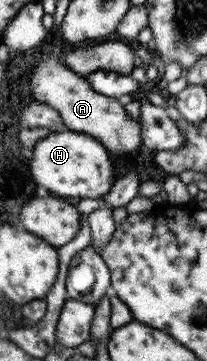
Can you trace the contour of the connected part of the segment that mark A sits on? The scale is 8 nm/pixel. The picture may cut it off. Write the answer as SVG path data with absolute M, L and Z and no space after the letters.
M50 56L36 62L29 75L29 88L36 102L52 106L62 118L64 129L85 133L99 141L108 152L129 153L141 147L139 117L131 118L114 98L96 93L84 76L79 76Z

